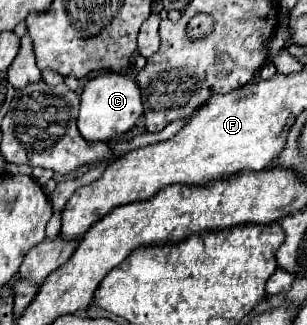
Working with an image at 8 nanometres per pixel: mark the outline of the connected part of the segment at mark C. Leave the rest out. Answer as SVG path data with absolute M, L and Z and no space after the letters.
M107 72L107 74L91 78L83 86L77 126L79 126L79 132L85 140L89 140L89 142L99 142L99 140L109 142L113 138L119 138L121 134L129 132L141 116L143 116L141 90L129 74Z

